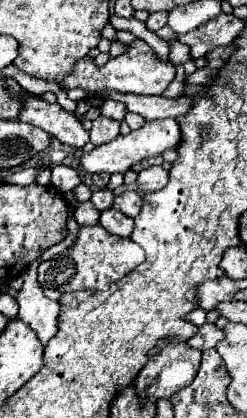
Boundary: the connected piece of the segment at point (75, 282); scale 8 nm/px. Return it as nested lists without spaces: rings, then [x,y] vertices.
[[[101,225],[79,227],[75,247],[69,247],[67,251],[39,265],[39,283],[49,289],[57,289],[59,293],[71,293],[81,289],[103,289],[109,283],[115,283],[123,275],[131,273],[137,265],[143,263],[143,259],[145,251],[131,239],[113,237]]]

